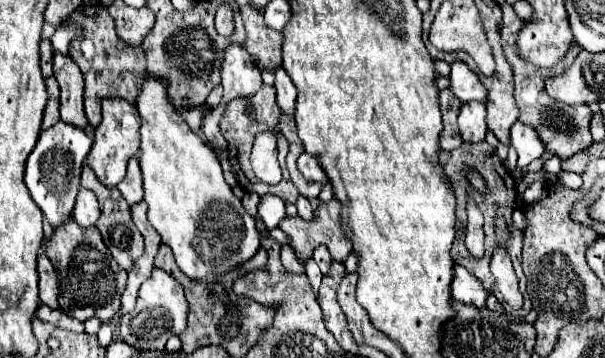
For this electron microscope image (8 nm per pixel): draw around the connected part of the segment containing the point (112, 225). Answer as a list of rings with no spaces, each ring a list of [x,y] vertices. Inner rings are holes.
[[[86,164],[82,166],[80,184],[96,194],[96,198],[98,198],[98,202],[100,202],[100,210],[102,210],[102,214],[100,214],[100,218],[98,218],[98,222],[96,222],[96,228],[100,230],[100,234],[102,234],[102,238],[104,238],[108,250],[112,252],[114,260],[120,264],[122,270],[128,272],[128,270],[134,266],[134,262],[136,262],[136,260],[142,256],[142,252],[144,252],[144,238],[142,238],[142,234],[134,228],[134,224],[132,224],[132,220],[130,220],[130,212],[128,212],[126,200],[122,198],[122,194],[118,192],[118,188],[106,188],[104,184],[100,184],[100,180],[98,180],[96,174],[92,172],[92,168],[88,168]]]

